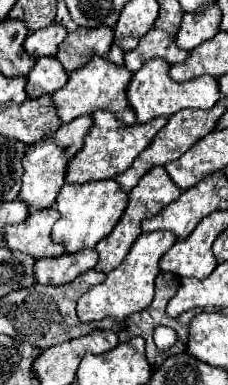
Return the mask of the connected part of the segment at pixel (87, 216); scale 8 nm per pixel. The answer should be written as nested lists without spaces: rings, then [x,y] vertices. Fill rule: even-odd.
[[[98,180],[88,184],[66,184],[62,186],[56,198],[56,210],[60,212],[60,220],[52,228],[52,240],[62,244],[68,254],[76,254],[86,248],[94,248],[104,236],[112,232],[118,218],[126,208],[126,192],[114,180]]]

